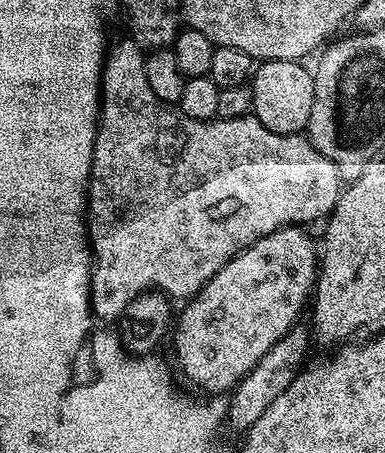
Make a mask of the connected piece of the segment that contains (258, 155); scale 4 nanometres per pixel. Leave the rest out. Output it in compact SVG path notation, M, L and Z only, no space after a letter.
M122 38L114 48L112 45L106 51L105 64L101 68L101 103L97 114L97 137L93 143L93 161L89 171L87 211L84 219L87 225L87 247L91 253L92 263L95 265L89 278L89 303L92 315L98 321L113 322L124 317L125 308L136 296L144 292L156 290L174 301L188 301L201 291L208 280L215 278L215 274L219 274L219 270L223 270L223 266L227 266L231 258L235 258L240 252L247 250L255 242L259 242L259 238L277 232L280 228L309 226L312 220L324 221L333 211L337 198L343 191L343 181L341 175L337 173L337 167L323 154L319 154L304 135L275 134L267 130L267 126L263 126L263 122L259 122L252 114L226 120L187 118L176 107L155 98L147 82L145 57L146 53L134 40Z

